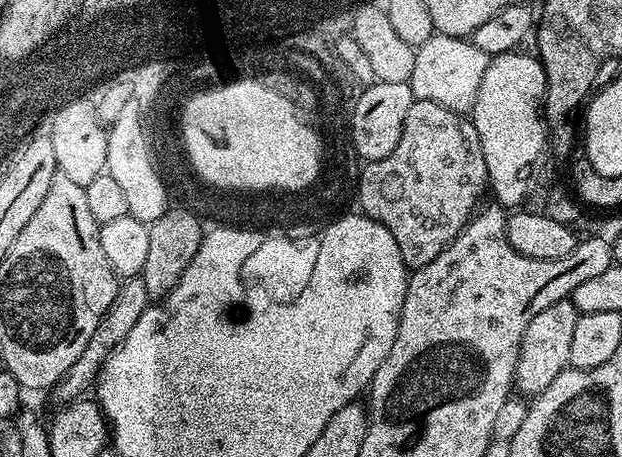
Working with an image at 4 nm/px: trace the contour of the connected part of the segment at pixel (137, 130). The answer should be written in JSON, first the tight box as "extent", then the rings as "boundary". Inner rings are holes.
{"extent":[106,120,170,225],"boundary":[[[113,120],[108,129],[106,143],[106,163],[108,164],[106,172],[114,175],[114,180],[120,184],[126,198],[128,216],[151,225],[152,222],[162,219],[162,215],[170,207],[170,200],[163,179],[151,165],[147,141],[145,126],[140,121],[134,125],[120,125]]]}

